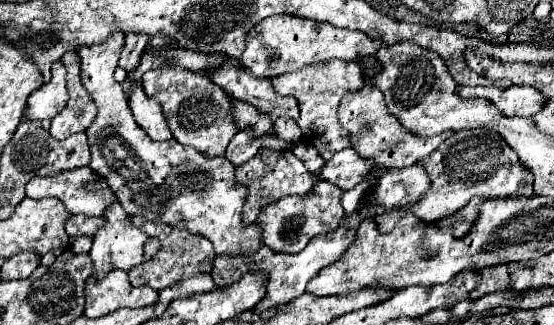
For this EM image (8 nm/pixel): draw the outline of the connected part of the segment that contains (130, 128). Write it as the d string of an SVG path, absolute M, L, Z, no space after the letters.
M112 33L104 43L76 49L82 85L98 107L94 123L86 129L92 151L92 171L108 181L108 187L128 215L140 215L156 223L172 223L172 227L200 233L212 241L218 255L250 255L262 245L260 227L254 223L244 227L242 223L246 187L236 183L234 165L226 157L204 159L204 155L176 143L176 139L162 143L152 141L138 127L122 85L114 79L122 45L124 33Z

